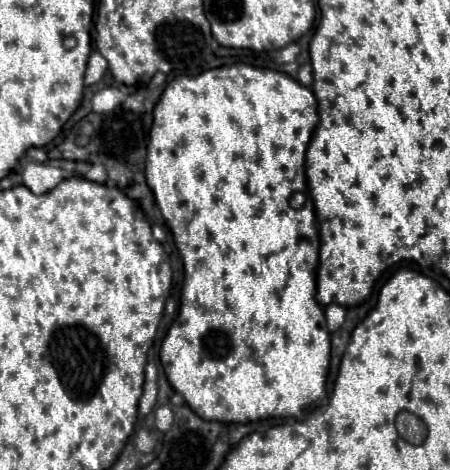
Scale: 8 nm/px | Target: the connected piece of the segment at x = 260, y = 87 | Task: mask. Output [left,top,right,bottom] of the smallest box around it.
[146,62,330,422]

